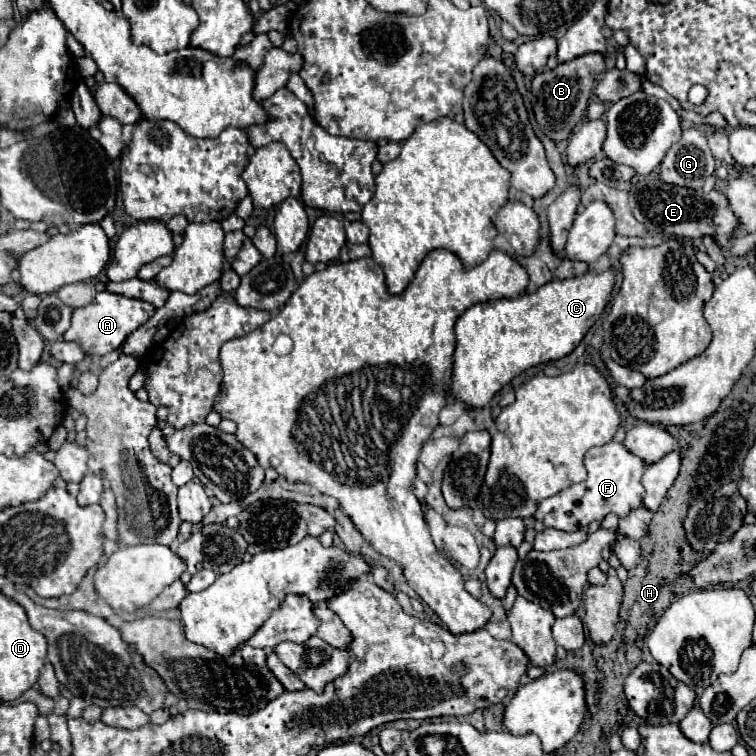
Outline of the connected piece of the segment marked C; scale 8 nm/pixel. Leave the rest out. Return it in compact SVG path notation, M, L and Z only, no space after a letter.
M588 271L574 279L554 279L542 285L536 293L524 293L516 299L476 303L466 309L454 327L456 349L450 397L462 401L468 409L482 409L522 371L568 355L602 315L612 287L612 271L600 275Z

